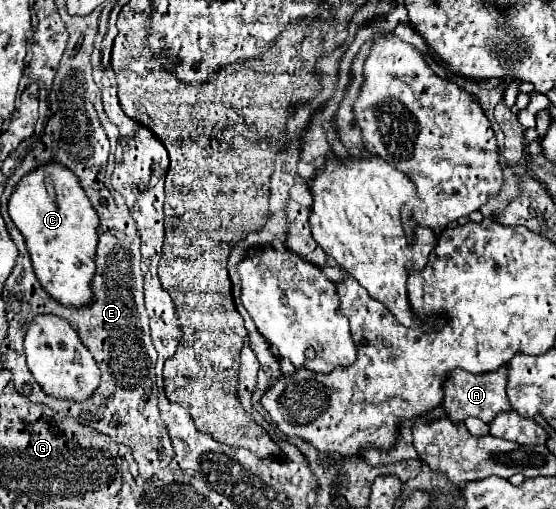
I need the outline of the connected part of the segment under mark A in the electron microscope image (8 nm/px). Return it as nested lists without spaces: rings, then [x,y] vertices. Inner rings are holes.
[[[506,367],[500,371],[496,369],[494,373],[488,375],[472,375],[466,371],[456,371],[444,383],[445,395],[442,407],[446,416],[452,417],[454,421],[464,421],[466,417],[478,417],[484,423],[490,423],[498,413],[512,411],[512,405],[504,389],[506,389]]]

